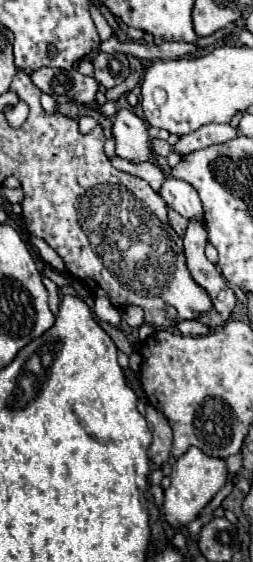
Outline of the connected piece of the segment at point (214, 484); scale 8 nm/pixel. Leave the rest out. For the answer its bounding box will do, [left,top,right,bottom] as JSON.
[164,448,226,526]

